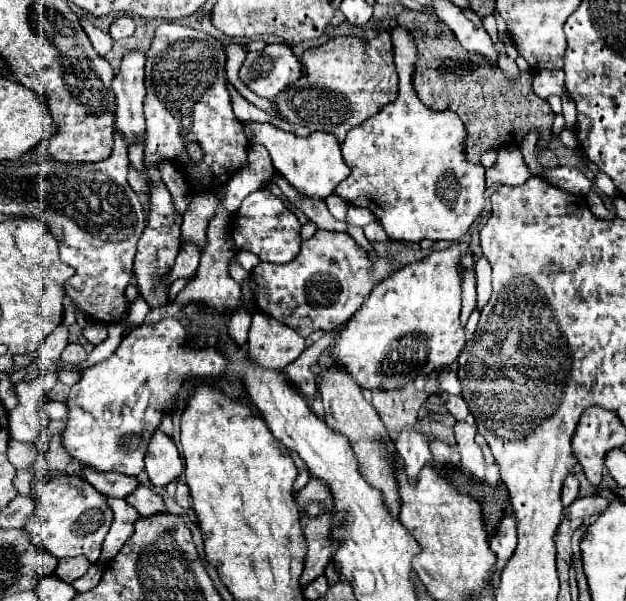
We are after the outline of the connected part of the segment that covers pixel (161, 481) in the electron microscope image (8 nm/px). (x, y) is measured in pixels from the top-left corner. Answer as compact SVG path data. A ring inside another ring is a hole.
M155 431L149 441L145 455L145 471L155 487L167 487L171 481L177 481L183 471L183 461L173 439L169 439L161 431Z

